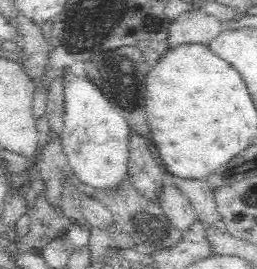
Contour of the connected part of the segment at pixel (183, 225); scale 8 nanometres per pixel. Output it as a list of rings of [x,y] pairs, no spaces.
[[[166,184],[164,200],[161,209],[166,213],[172,225],[183,234],[191,230],[192,224],[196,221],[194,210],[190,202],[179,194],[179,191]]]

